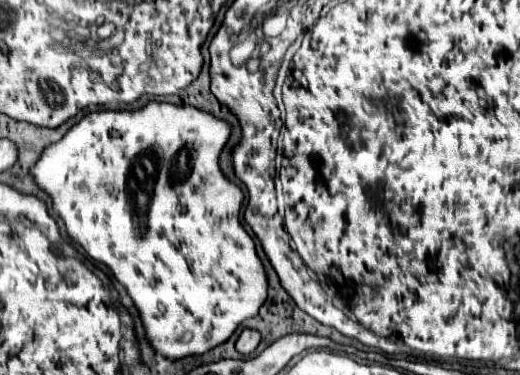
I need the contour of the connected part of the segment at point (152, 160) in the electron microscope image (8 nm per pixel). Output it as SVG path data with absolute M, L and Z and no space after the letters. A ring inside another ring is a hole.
M149 102L145 108L129 112L129 110L105 110L105 112L95 112L85 116L79 124L75 124L65 136L63 140L59 140L57 144L51 144L43 150L41 158L37 160L37 164L31 168L31 176L35 178L35 182L39 184L39 188L43 188L51 198L53 198L53 208L61 214L65 226L67 226L67 234L79 242L85 252L97 260L107 264L115 278L127 288L129 296L133 298L135 306L141 312L147 336L153 344L153 348L157 352L161 352L167 358L185 358L185 356L193 356L193 354L203 354L219 344L223 344L235 330L237 326L245 320L251 318L259 312L259 308L263 306L265 298L267 298L267 276L263 270L263 264L255 252L255 242L251 240L251 236L245 232L245 228L239 222L239 210L243 204L243 192L239 186L233 186L221 172L219 168L219 154L229 138L231 126L219 118L215 118L209 112L203 112L195 106L175 106L169 102Z

